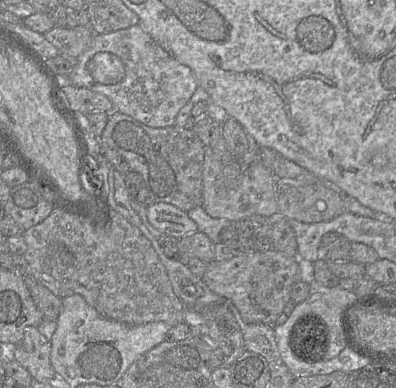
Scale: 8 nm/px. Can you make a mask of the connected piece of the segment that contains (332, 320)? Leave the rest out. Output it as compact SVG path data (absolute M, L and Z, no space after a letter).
M314 278L304 279L309 283L309 296L295 306L289 317L294 324L303 316L315 316L324 322L327 328L327 351L322 360L330 360L346 348L341 328L341 312L357 296L339 285L326 287Z

